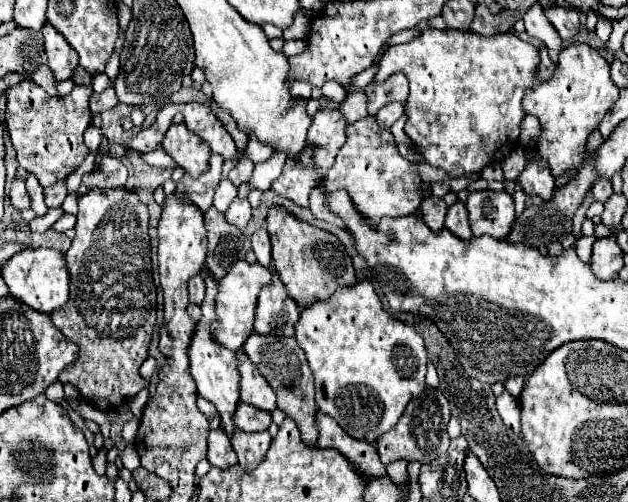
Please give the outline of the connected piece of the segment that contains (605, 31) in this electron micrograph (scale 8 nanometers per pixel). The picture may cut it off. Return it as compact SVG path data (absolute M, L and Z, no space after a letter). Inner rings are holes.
M600 16L596 24L595 32L602 39L602 42L606 43L612 33L612 21Z

